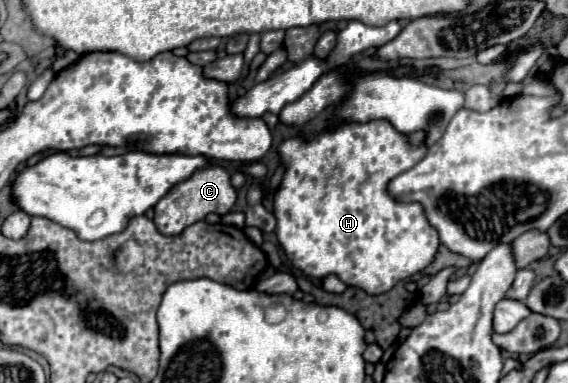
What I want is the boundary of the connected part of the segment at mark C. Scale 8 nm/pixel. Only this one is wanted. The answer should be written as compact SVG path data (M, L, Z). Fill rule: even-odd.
M210 165L196 171L190 179L178 183L168 195L164 195L154 207L154 223L162 235L180 235L186 227L204 219L208 213L226 215L236 203L236 189L230 185L230 175L220 165Z

